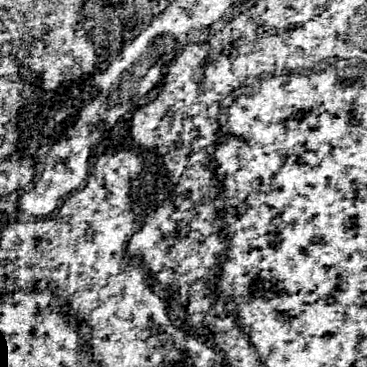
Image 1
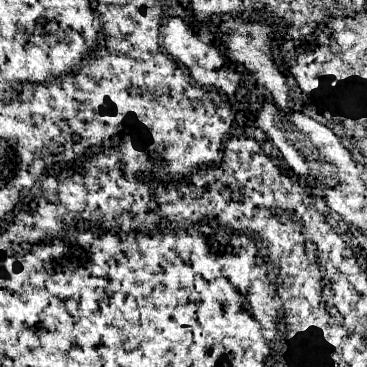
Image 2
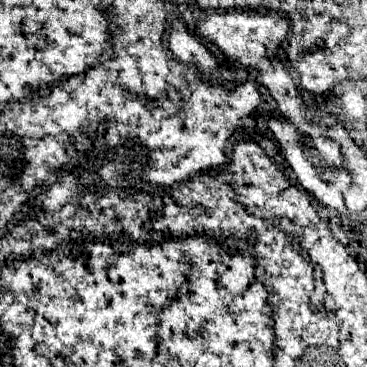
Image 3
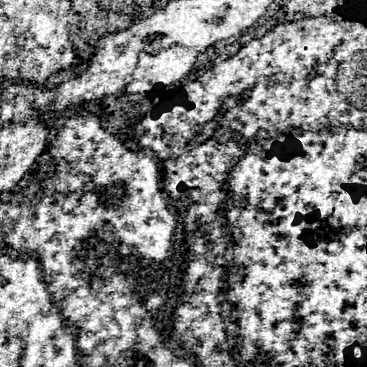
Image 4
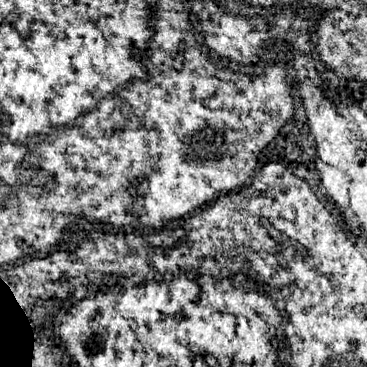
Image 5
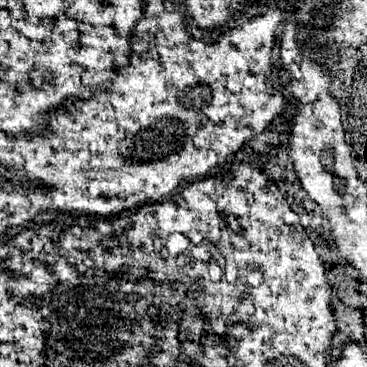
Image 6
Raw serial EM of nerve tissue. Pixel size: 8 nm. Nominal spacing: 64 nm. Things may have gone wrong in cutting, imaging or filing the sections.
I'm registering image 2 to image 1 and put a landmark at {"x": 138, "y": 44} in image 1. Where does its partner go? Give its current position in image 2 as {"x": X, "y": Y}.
{"x": 325, "y": 147}

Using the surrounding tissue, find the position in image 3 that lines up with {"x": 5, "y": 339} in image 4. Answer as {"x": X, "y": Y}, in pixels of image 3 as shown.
{"x": 35, "y": 31}

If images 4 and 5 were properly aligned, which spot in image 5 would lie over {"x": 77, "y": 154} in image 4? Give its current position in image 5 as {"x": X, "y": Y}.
{"x": 243, "y": 105}

